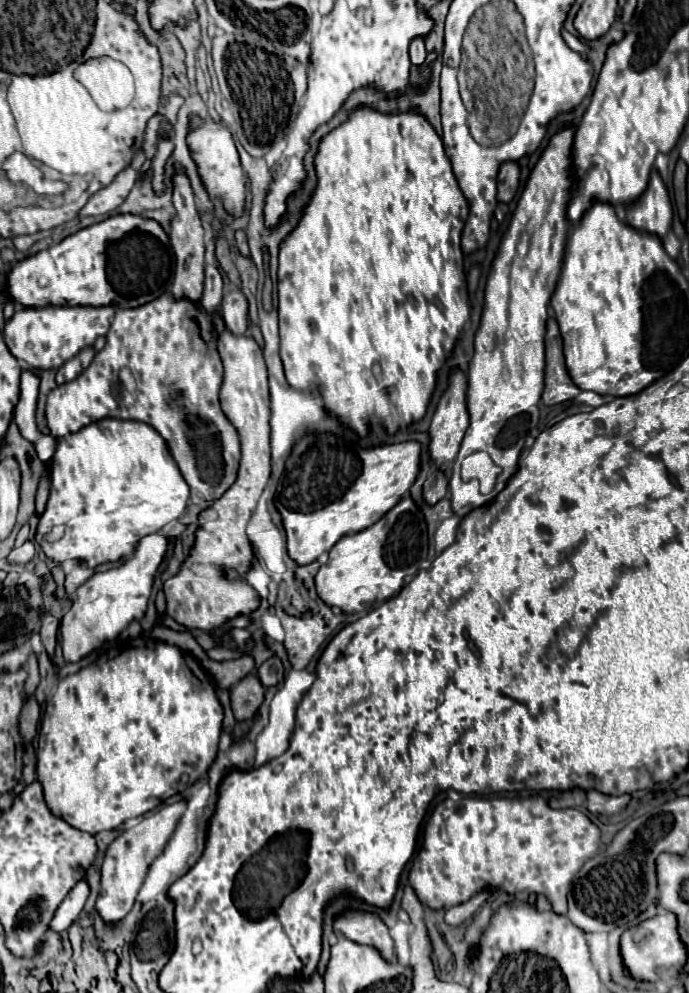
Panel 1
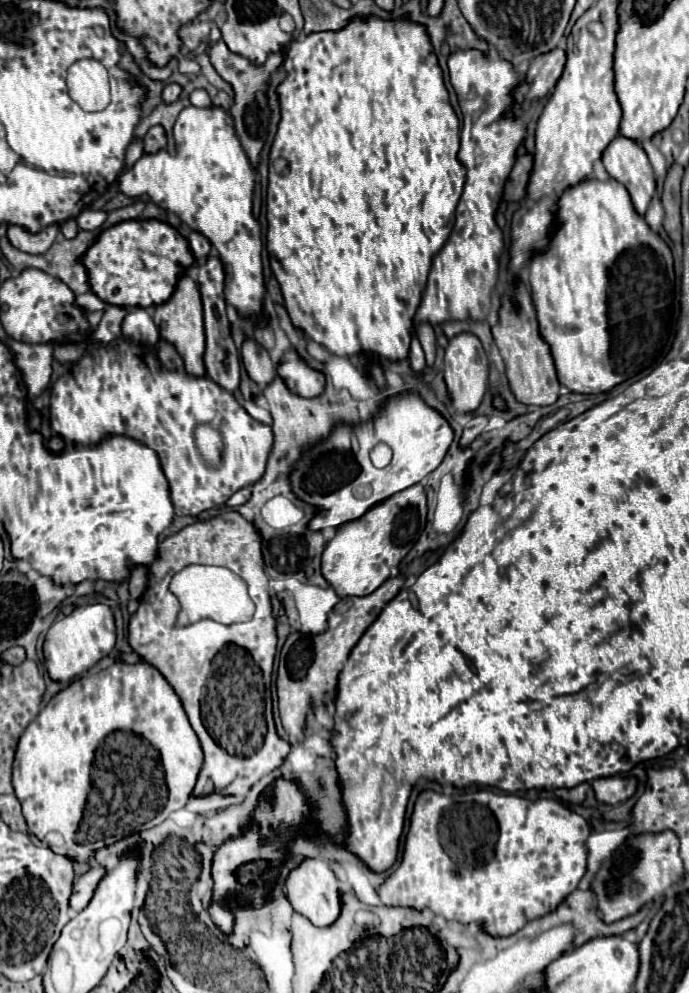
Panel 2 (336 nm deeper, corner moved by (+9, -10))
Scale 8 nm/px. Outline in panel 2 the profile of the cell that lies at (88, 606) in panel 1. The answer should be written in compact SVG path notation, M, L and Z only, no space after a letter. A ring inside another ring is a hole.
M107 604L77 606L71 614L53 622L53 626L47 632L43 654L49 676L57 682L69 682L73 676L81 674L83 670L91 668L95 662L105 658L115 648L115 640L117 640L115 618Z

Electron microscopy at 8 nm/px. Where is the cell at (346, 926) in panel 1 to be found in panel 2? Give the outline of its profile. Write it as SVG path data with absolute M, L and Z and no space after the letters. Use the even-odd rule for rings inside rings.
M319 858L303 860L303 864L295 868L287 878L287 898L293 910L309 918L315 926L331 926L341 914L341 888L337 882L339 880L333 874L327 860L319 860Z

